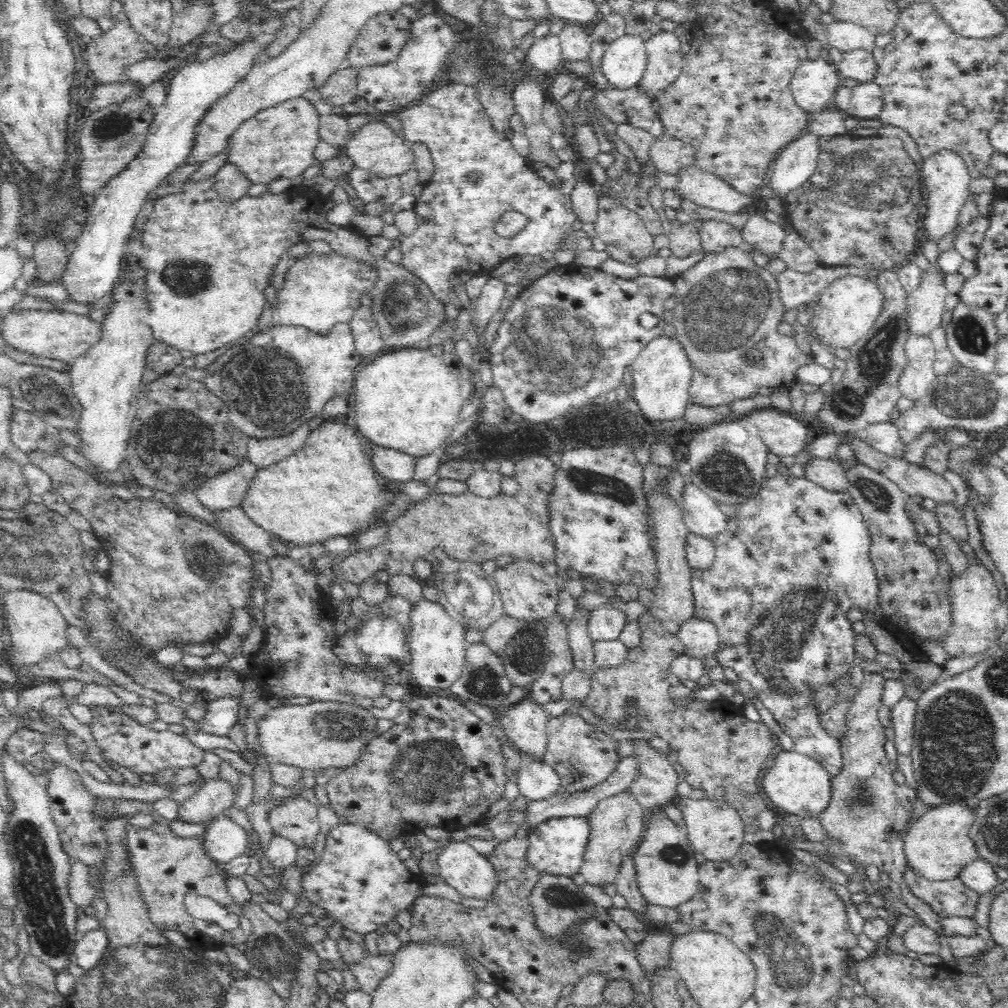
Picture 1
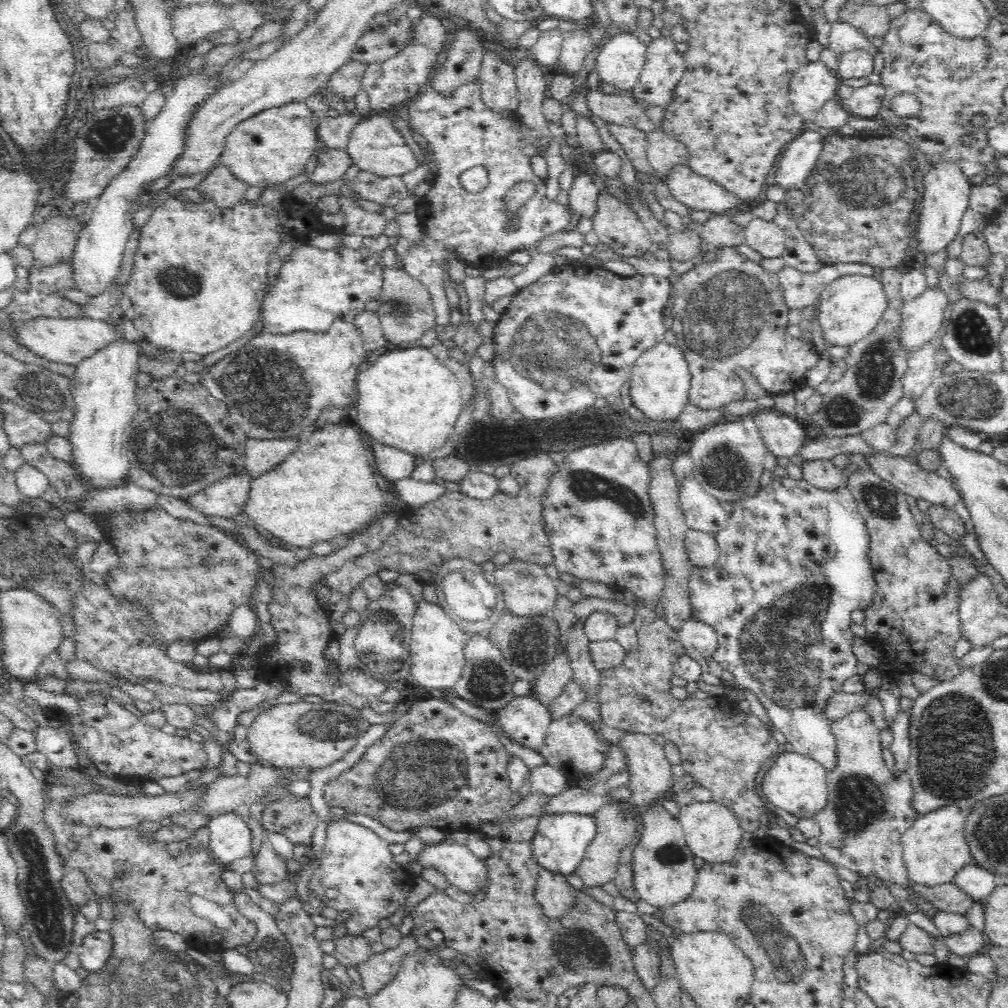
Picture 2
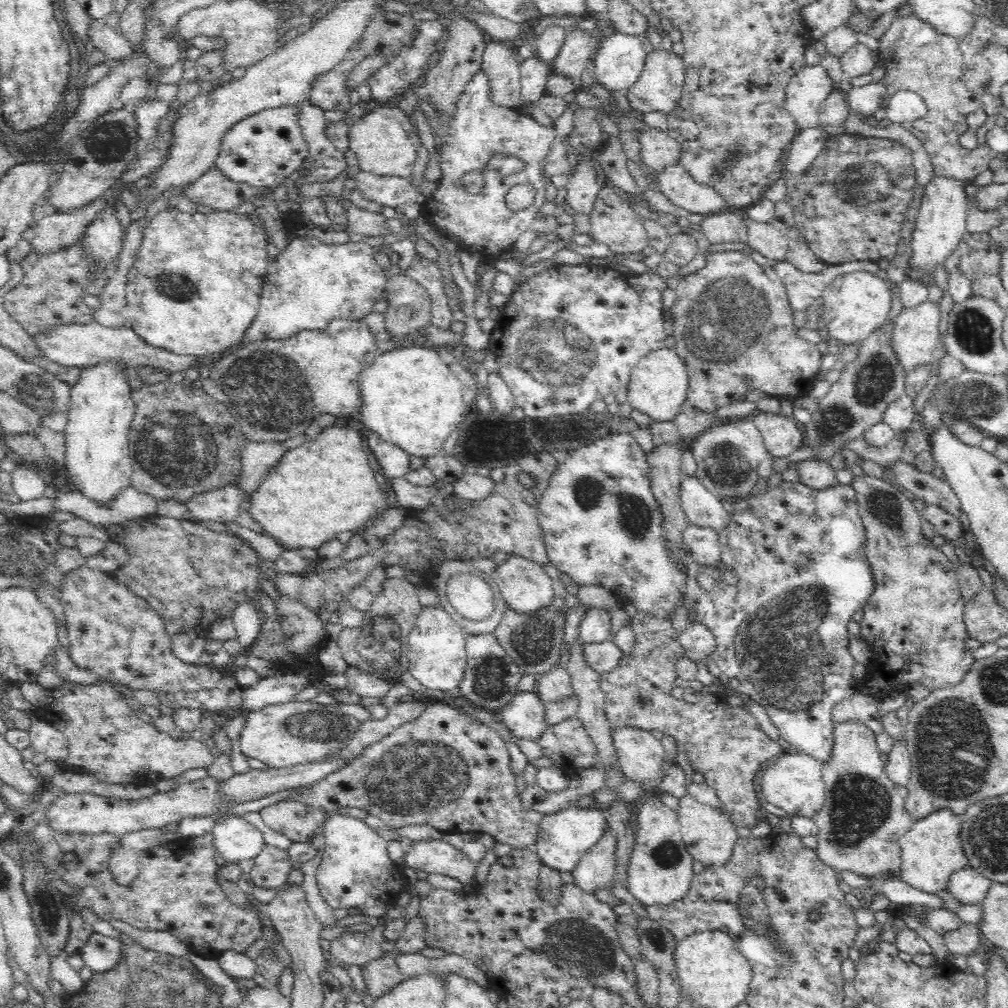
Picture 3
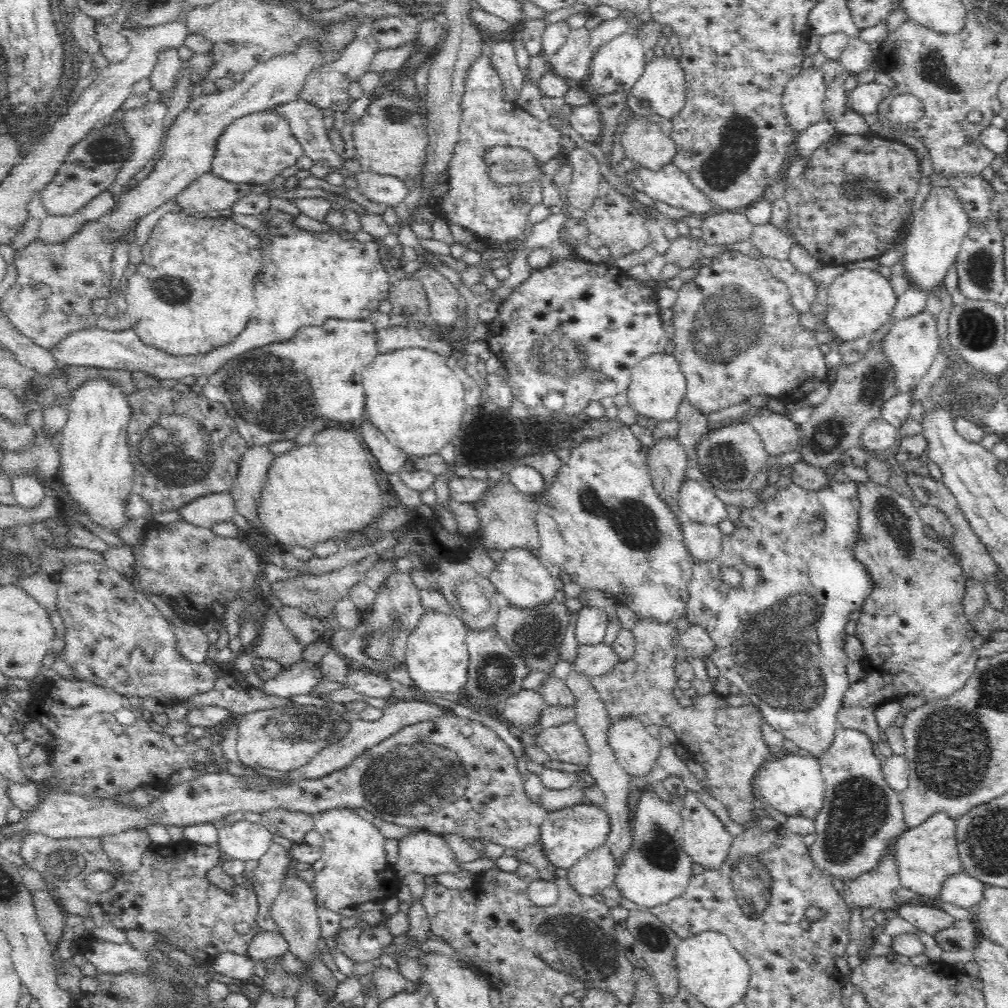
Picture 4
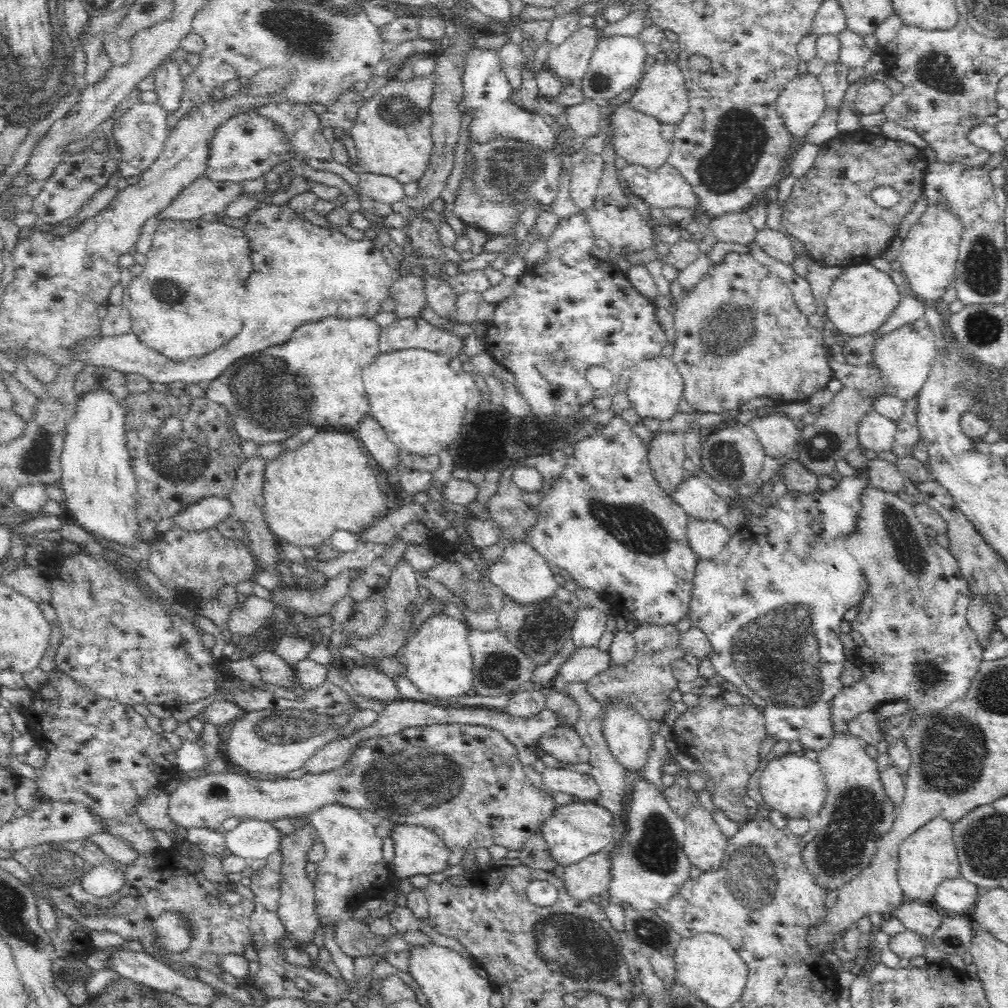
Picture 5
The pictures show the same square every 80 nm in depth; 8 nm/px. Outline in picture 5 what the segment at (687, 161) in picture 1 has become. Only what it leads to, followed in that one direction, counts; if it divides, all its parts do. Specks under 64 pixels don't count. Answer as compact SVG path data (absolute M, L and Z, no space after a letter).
M628 103L613 110L613 113L612 141L614 141L617 156L624 158L630 165L645 166L651 171L658 170L667 163L672 145L662 136L661 123L655 117L634 110Z

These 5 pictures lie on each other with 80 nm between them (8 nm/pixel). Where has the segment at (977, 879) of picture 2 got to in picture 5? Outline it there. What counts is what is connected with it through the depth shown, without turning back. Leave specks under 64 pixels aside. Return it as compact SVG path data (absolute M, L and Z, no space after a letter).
M962 877L942 882L936 890L934 901L950 914L970 914L980 896L980 887Z

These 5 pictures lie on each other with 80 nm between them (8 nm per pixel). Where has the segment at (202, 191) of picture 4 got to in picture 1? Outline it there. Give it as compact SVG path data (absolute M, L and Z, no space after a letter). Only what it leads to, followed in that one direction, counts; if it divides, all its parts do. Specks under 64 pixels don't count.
M228 162L216 172L216 189L220 191L220 197L226 202L234 202L240 197L246 195L248 188L252 186L250 178L246 177L246 173L240 171L240 167Z

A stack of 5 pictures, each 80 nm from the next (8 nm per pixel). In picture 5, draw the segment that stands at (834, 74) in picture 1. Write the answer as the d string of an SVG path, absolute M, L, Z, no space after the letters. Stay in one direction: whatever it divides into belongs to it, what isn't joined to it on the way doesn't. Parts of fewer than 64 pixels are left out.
M796 76L778 96L778 113L794 137L804 137L824 114L825 94L819 76Z

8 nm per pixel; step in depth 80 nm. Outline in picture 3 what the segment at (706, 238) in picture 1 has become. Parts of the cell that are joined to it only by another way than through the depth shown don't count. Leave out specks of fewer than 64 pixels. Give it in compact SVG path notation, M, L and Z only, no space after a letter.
M729 209L708 214L700 225L703 236L706 236L710 244L724 244L724 242L746 244L748 240L748 224L741 219L741 211Z

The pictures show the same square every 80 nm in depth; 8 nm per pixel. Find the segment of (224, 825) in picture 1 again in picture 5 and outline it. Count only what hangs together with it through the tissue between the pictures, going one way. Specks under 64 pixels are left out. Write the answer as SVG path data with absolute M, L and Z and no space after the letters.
M245 819L224 834L224 845L226 853L253 862L274 854L281 848L282 839L271 822Z

